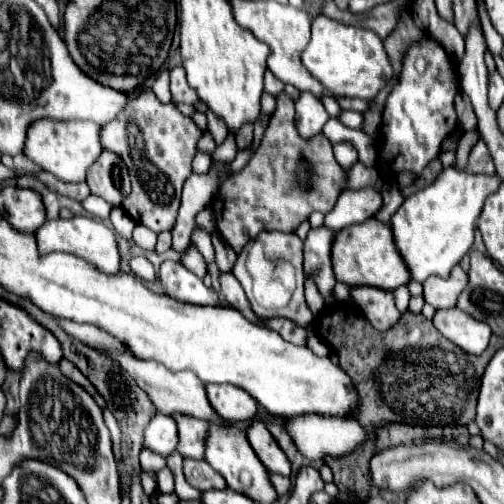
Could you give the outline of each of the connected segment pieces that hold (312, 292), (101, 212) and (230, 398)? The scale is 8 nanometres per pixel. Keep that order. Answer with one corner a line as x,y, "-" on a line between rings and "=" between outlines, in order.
308,278
304,284
304,296
307,306
310,308
312,314
316,317
321,314
324,309
324,301
320,292
316,290
316,284
=
90,194
90,196
82,202
82,206
84,206
84,210
86,210
88,214
92,214
92,216
96,216
96,218
108,218
108,216
110,216
110,210
112,210
102,198
98,198
98,196
94,196
94,194
=
206,384
206,392
212,408
226,422
248,420
258,412
256,400
252,400
248,392
244,392
242,388
234,388
232,384

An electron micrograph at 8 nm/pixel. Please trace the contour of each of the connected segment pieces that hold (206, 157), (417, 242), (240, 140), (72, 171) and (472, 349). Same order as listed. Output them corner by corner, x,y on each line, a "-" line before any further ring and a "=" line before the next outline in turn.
198,152
198,154
196,154
196,158
194,158
194,164
192,164
192,168
194,168
194,172
198,172
198,174
204,174
204,172
208,172
210,164
212,164
212,152
206,152
206,154
=
446,168
436,182
404,200
404,204
392,214
390,228
410,280
424,282
432,274
446,276
462,260
474,242
476,218
482,210
484,198
490,192
496,192
500,182
498,176
472,176
=
253,123
246,124
249,125
243,125
235,136
238,150
247,148
250,144
252,144
254,125
=
36,120
28,128
24,154
30,156
42,170
52,172
56,178
64,182
84,182
88,168
100,158
104,152
100,144
100,126
94,122
58,122
58,120
=
460,308
436,310
432,322
444,338
454,342
458,348
462,348
468,354
484,352
492,336
488,324
480,324
472,320
472,316
460,312

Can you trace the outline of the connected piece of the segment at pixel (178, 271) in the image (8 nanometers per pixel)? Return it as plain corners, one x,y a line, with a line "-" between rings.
166,260
160,266
160,282
164,292
172,300
180,300
184,304
194,306
218,306
220,294
214,288
206,288
202,278
186,270
180,262

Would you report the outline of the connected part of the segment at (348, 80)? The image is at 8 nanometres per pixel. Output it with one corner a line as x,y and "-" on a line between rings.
316,16
312,20
312,40
302,52
302,64
334,96
352,96
362,100
374,100
394,76
392,60
376,32
368,32
368,28
352,28
326,16

